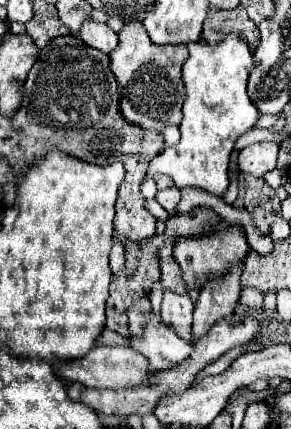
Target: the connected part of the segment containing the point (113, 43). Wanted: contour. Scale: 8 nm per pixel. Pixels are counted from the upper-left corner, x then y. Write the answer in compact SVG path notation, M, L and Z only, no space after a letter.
M84 21L80 37L86 45L102 51L102 53L112 53L118 47L118 35L104 23L96 21Z

